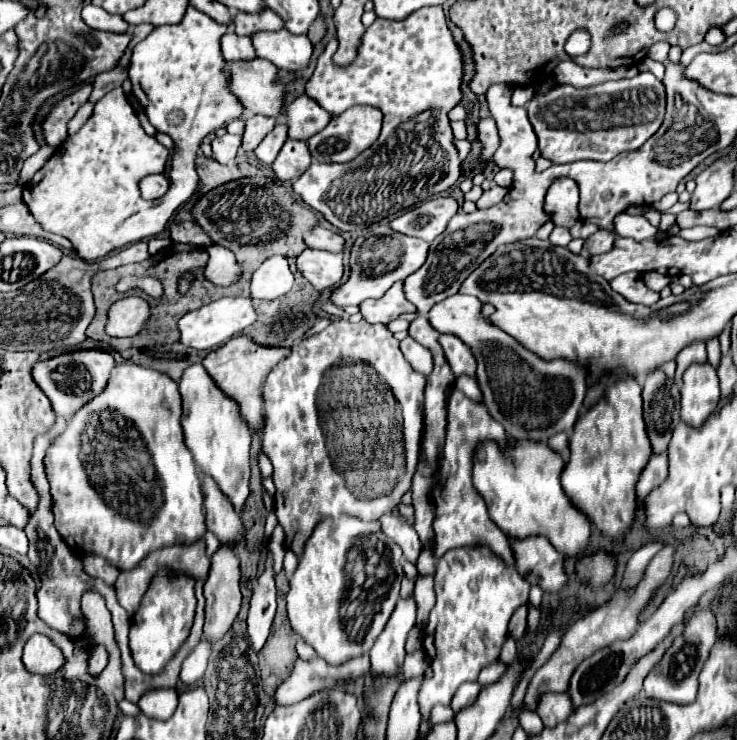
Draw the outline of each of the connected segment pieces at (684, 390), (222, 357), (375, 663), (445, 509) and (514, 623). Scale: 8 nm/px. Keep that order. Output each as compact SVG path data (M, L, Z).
M709 362L691 364L683 374L681 386L681 420L699 428L717 408L719 378Z
M235 336L231 338L227 344L215 348L213 352L209 352L203 360L203 368L209 372L209 376L213 378L213 382L227 394L231 396L241 410L241 416L245 418L245 422L255 428L261 430L263 428L263 398L261 398L261 384L263 380L269 376L269 372L291 354L291 348L269 348L269 346L259 346L255 344L249 336Z
M399 600L387 628L371 648L371 674L373 676L397 676L405 660L405 640L409 630L415 626L417 606L411 600Z
M453 390L449 396L446 422L445 448L441 456L441 468L437 474L437 488L441 492L441 498L437 498L435 502L437 510L435 510L435 522L433 522L435 556L443 556L443 552L451 548L487 546L507 566L515 566L515 556L507 536L503 536L497 524L489 518L487 504L483 496L473 488L473 482L471 482L475 448L485 440L493 440L501 450L505 450L509 446L509 436L505 434L503 426L497 420L493 420L493 416L483 404L469 400L459 390Z
M527 604L519 606L515 610L515 614L511 616L511 622L509 622L509 634L515 638L515 640L521 640L523 634L527 630Z

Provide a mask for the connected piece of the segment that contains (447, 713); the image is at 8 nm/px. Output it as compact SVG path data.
M435 706L435 712L431 716L431 724L441 724L441 722L449 722L455 718L455 712L451 706Z

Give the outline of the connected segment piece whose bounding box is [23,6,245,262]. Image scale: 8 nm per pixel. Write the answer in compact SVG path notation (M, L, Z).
M189 6L187 14L179 24L157 26L143 42L139 42L131 56L129 78L133 82L133 94L145 108L149 122L173 138L175 150L171 160L171 172L168 173L169 190L157 200L143 200L139 194L139 180L147 174L163 174L169 150L161 146L155 138L147 136L135 116L123 88L115 88L105 94L93 108L89 120L79 128L79 132L67 136L67 140L55 150L47 164L25 184L23 202L27 204L33 218L41 224L43 230L65 236L73 242L79 258L93 262L107 256L113 250L119 250L137 240L157 236L165 230L167 222L194 194L199 186L199 176L195 170L195 160L199 158L199 146L203 138L217 128L237 120L243 114L243 104L229 90L227 82L227 60L221 54L221 36L227 32L227 26L215 22L207 14Z

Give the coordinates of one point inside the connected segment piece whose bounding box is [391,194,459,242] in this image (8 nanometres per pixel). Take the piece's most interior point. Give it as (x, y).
(427, 221)

